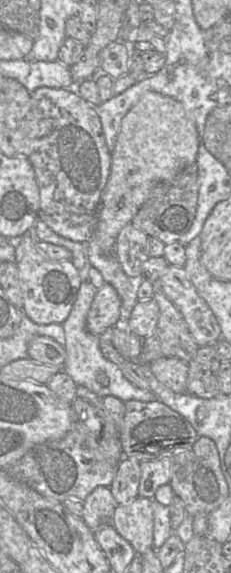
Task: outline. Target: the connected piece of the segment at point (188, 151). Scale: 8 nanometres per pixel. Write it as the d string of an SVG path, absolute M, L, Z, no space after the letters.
M148 91L144 93L140 98L140 100L137 102L137 104L133 106L122 119L115 147L111 153L110 174L106 182L106 185L102 191L98 223L95 230L96 241L103 250L104 254L110 254L111 256L115 257L118 264L120 264L116 255L116 239L119 232L126 225L130 224L132 218L135 216L135 214L138 212L140 207L147 200L147 198L149 197L149 195L157 185L172 180L178 173L180 173L186 167L195 164L197 153L198 153L198 136L197 136L197 130L194 118L188 111L186 111L183 104L170 96L166 96L155 91Z

